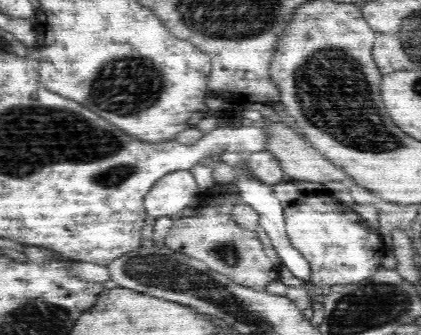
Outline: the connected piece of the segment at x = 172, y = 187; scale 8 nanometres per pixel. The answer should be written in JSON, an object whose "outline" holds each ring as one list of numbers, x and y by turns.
{"outline":[[190,170,187,171,173,171,169,175,165,175,158,179,144,195,144,206,146,212,153,217,171,217,175,213,185,209,185,207,191,205,193,198,199,194,197,183,195,178,191,174]]}

